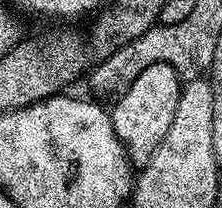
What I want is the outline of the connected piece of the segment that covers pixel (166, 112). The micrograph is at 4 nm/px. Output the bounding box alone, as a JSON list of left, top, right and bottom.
[111,63,183,168]

